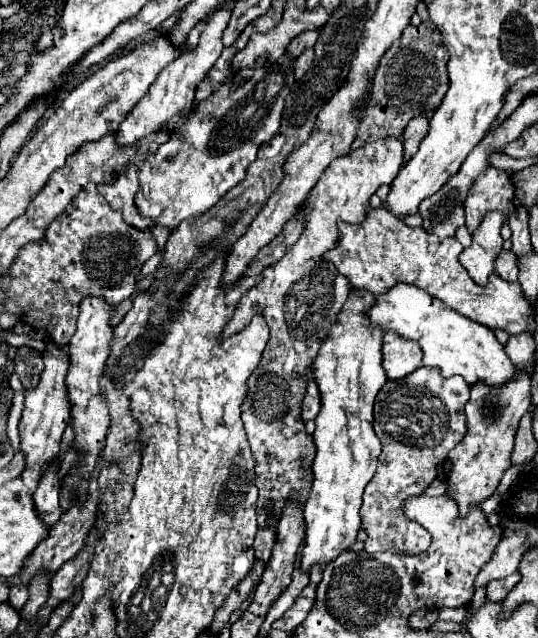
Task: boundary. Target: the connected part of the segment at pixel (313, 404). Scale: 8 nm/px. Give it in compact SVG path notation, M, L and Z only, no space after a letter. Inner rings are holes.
M311 380L309 386L307 386L307 392L305 392L305 398L303 398L303 406L301 406L303 408L303 412L301 412L303 422L313 420L319 414L319 406L321 406L321 402L319 402L319 388Z

